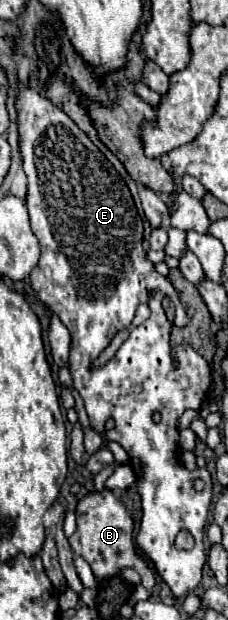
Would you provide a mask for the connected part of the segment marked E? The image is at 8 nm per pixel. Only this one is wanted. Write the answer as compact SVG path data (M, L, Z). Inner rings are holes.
M26 87L26 89L18 95L16 109L18 109L18 131L20 131L20 137L22 137L22 147L20 147L20 151L22 151L22 157L24 157L24 173L28 175L26 205L28 205L28 213L30 213L32 231L34 231L34 235L38 237L38 241L40 241L40 245L42 245L42 257L40 257L38 265L36 265L36 267L32 269L32 273L30 273L32 289L36 291L38 299L40 299L44 305L48 305L50 311L56 313L56 315L60 317L60 321L62 321L62 323L70 329L70 333L72 333L70 373L72 373L72 379L74 379L74 389L76 389L76 391L82 395L82 399L84 399L86 413L88 413L88 417L90 417L90 425L92 425L96 431L102 431L102 429L104 429L104 423L114 415L114 423L116 423L116 425L114 425L114 429L106 431L106 437L112 439L112 441L118 441L118 443L124 447L124 451L128 453L128 457L130 457L128 463L130 463L130 467L134 469L134 475L136 475L136 481L138 481L138 495L140 495L140 501L142 501L142 521L140 521L138 535L136 535L136 545L140 547L142 553L146 553L146 555L150 557L150 561L154 563L158 575L168 583L168 587L172 589L174 597L182 597L182 595L194 591L194 589L198 587L200 579L202 579L202 567L204 567L204 563L206 563L206 551L204 551L204 541L202 541L202 539L204 539L204 527L206 527L206 519L208 519L208 509L210 509L210 503L212 503L212 479L210 479L208 473L204 473L204 475L206 475L206 477L202 477L202 479L206 479L204 489L202 489L202 491L196 491L196 489L194 489L194 479L198 479L200 475L198 475L198 473L190 473L190 471L180 463L180 459L178 459L178 451L180 451L178 437L180 437L180 433L178 433L176 423L178 423L180 415L182 415L186 409L190 409L190 407L192 407L192 409L200 409L202 401L206 399L206 391L208 391L208 387L210 387L210 367L208 367L206 359L204 359L198 351L194 351L194 349L188 349L188 361L182 361L182 359L178 361L178 359L174 357L174 349L172 349L172 343L170 343L172 321L168 321L168 317L166 317L166 313L164 313L164 307L162 307L162 291L160 291L162 285L170 285L170 281L168 281L166 277L158 275L158 271L154 269L154 263L146 257L146 251L144 251L144 247L142 247L142 239L144 239L142 217L138 215L138 209L136 209L136 205L134 205L134 199L132 199L132 195L130 195L130 191L128 191L124 179L120 177L120 173L114 169L114 165L112 165L112 163L102 155L102 151L88 139L88 135L86 135L84 131L80 131L80 129L76 127L76 123L74 123L72 119L68 119L68 115L64 115L64 111L60 111L54 103L48 103L48 99L40 99L40 95L36 95L36 91L32 91L30 87ZM140 303L146 303L146 305L150 307L150 313L152 313L152 315L150 315L142 325L132 327L132 319L134 319L134 313L136 313L136 309L138 309ZM122 329L130 329L130 333L128 333L128 339L126 339L126 341L120 345L120 349L116 351L116 355L114 355L100 371L90 371L88 365L110 345L110 341L114 339L114 335L116 335L118 331L122 331ZM156 411L160 413L160 421L158 421L158 423L152 419L152 415L154 415ZM182 529L190 531L192 537L194 537L194 549L190 549L190 551L178 551L178 549L174 547L174 539L176 539L176 535L178 535Z

